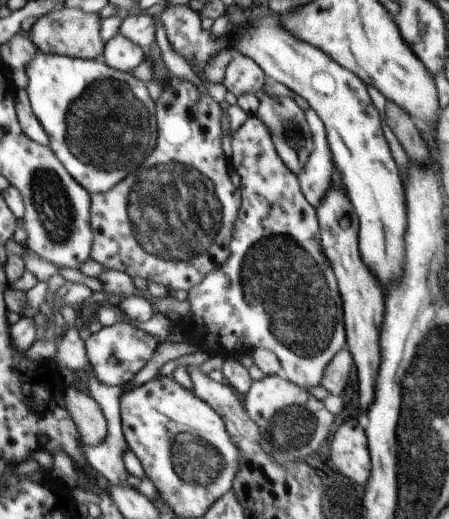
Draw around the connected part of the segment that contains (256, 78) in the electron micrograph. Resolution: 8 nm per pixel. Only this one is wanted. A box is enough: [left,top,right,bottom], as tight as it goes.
[221,51,267,97]

